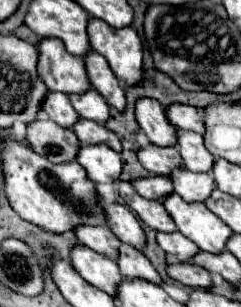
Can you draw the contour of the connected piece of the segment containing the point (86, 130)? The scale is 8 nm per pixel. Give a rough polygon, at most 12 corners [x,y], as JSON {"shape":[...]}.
{"shape":[[89,120],[77,122],[73,132],[83,146],[105,144],[121,152],[119,138],[105,126]]}

